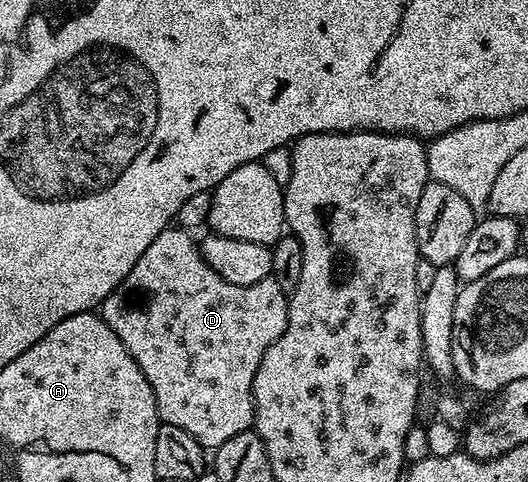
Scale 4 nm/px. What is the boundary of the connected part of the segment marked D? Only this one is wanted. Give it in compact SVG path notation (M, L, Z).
M179 226L164 228L162 234L158 234L158 238L154 238L154 242L150 242L150 246L146 246L142 258L138 258L138 262L134 262L134 270L130 270L130 274L126 274L126 278L122 278L120 285L104 299L98 312L110 326L110 330L114 330L114 334L118 334L118 338L122 338L122 346L126 346L126 350L130 350L130 358L134 358L134 362L138 362L142 374L146 374L146 378L154 390L154 402L161 421L170 426L178 426L178 430L186 430L186 434L190 434L190 438L198 441L205 450L215 450L218 446L222 446L222 442L234 438L234 434L242 434L253 427L256 419L254 398L252 397L254 374L262 362L262 354L266 354L266 350L279 338L282 330L286 330L288 296L282 290L282 286L278 286L278 282L271 278L262 282L254 282L250 286L234 286L234 282L226 282L204 261L197 241L195 239L192 241L192 236L191 231Z

